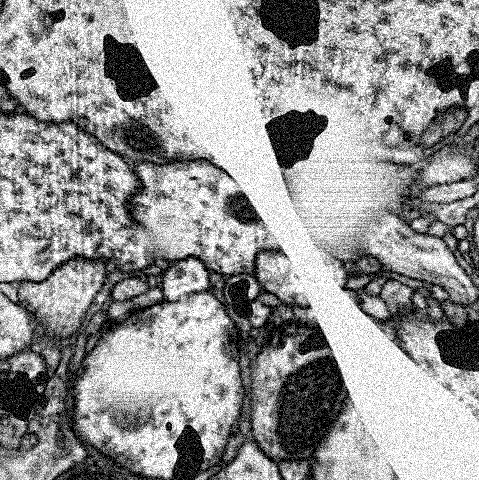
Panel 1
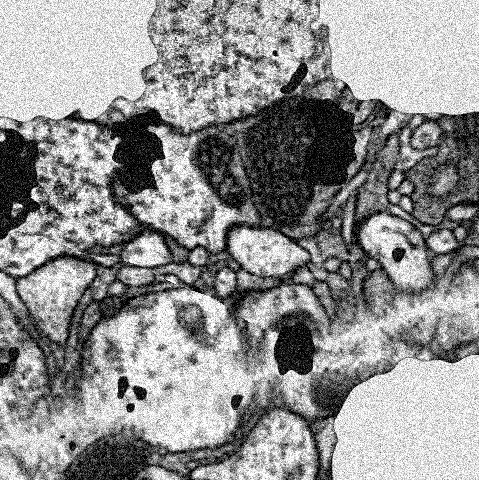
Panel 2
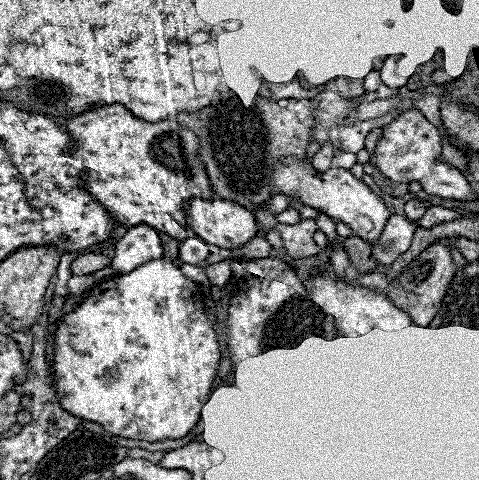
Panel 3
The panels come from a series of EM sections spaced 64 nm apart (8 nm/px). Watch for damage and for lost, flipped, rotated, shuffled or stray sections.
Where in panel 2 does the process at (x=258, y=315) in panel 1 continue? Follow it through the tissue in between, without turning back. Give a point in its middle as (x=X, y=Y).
(x=226, y=283)

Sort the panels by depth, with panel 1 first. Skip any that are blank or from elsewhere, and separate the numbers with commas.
1, 3, 2

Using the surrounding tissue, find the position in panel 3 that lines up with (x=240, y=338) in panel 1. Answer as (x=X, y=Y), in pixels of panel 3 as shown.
(x=202, y=293)

